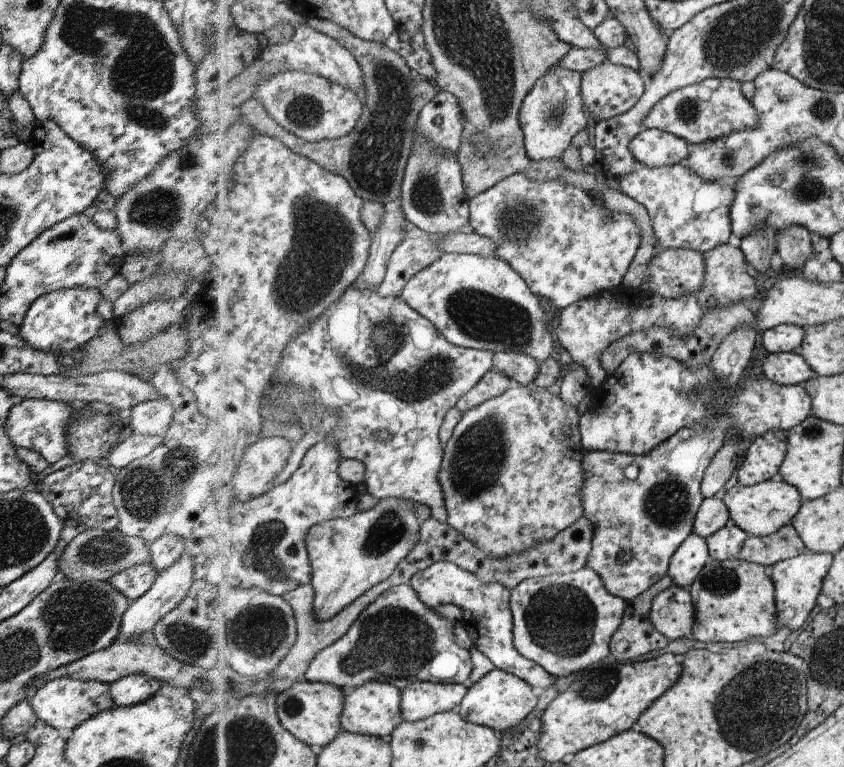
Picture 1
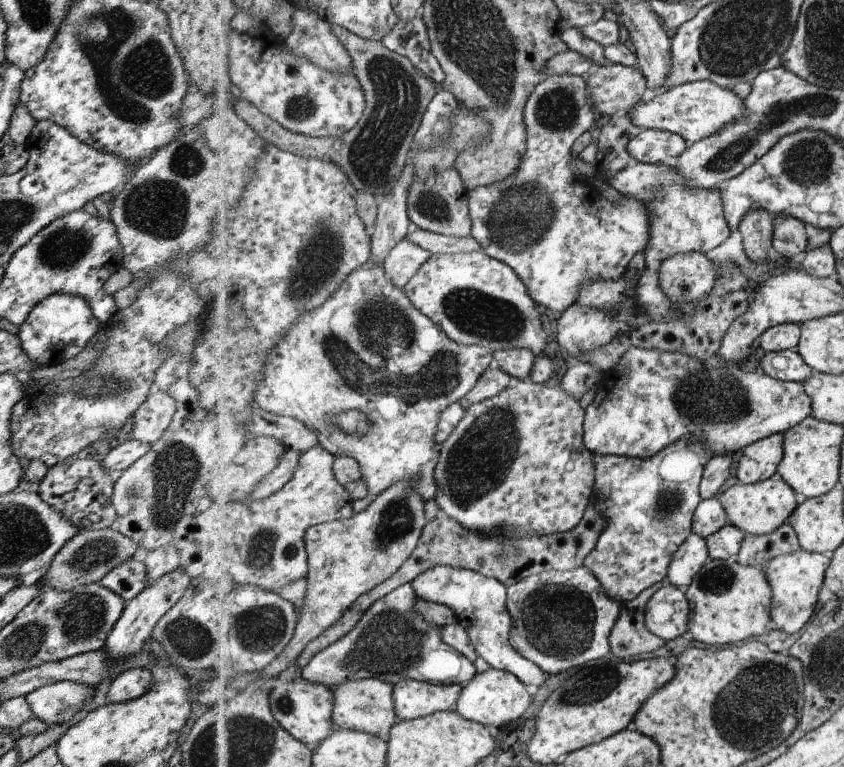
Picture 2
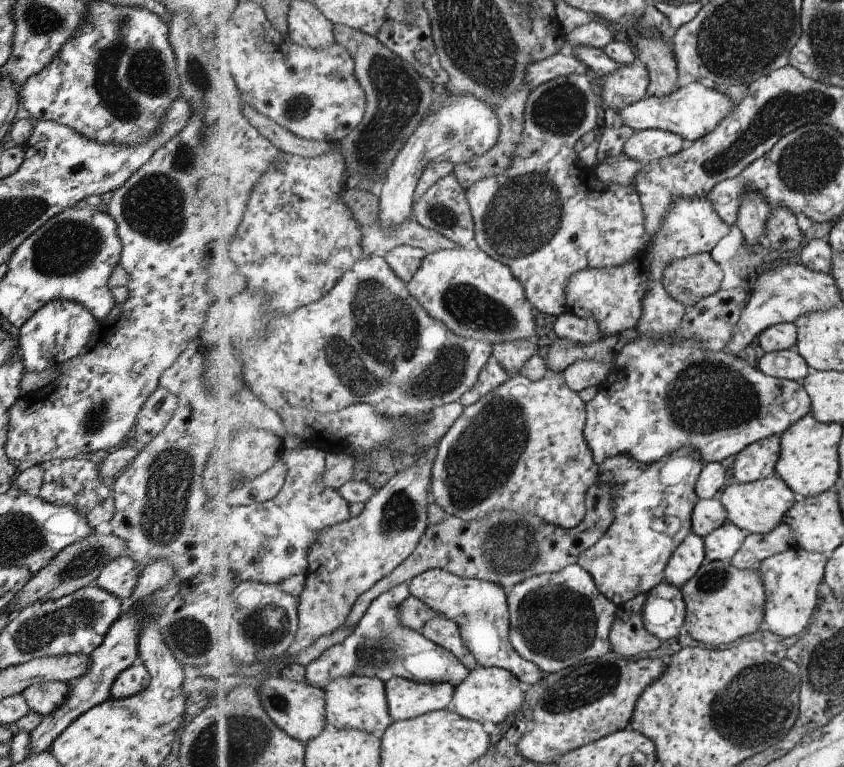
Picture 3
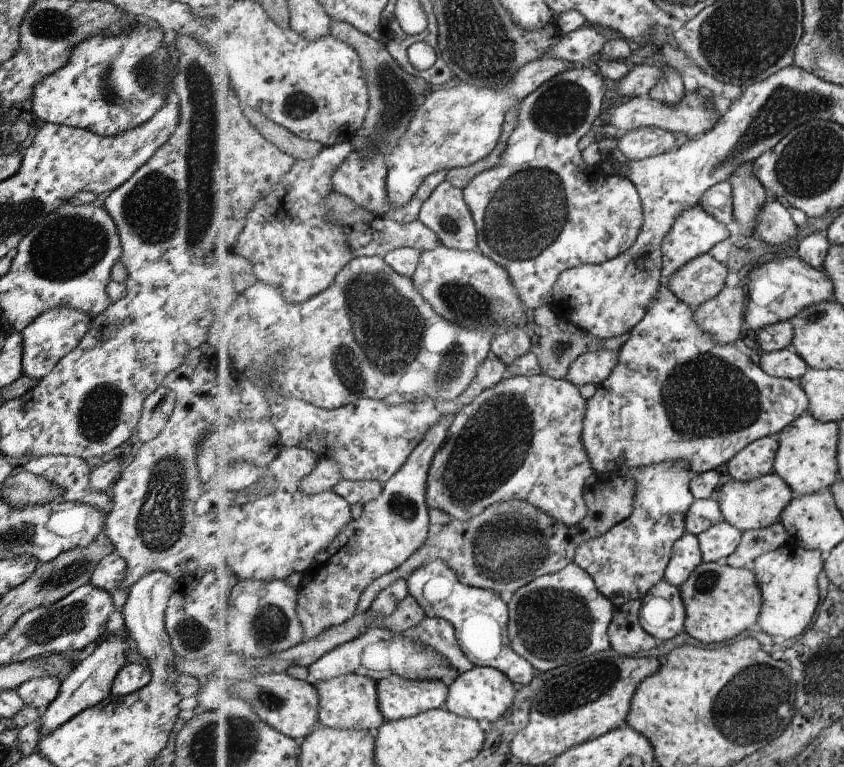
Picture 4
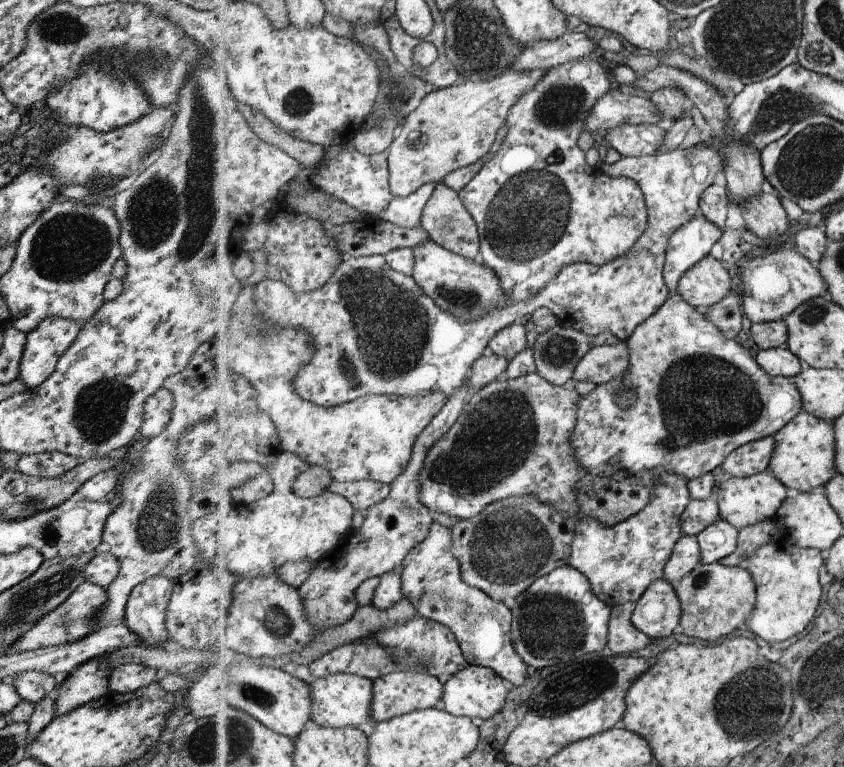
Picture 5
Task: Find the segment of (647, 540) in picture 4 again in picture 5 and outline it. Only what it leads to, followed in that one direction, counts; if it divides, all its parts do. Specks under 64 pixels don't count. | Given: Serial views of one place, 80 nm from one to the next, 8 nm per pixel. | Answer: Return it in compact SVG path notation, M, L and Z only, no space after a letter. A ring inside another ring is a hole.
M665 467L654 468L654 475L656 485L653 487L650 503L635 516L614 527L607 527L595 518L589 520L583 519L581 516L577 518L580 522L576 526L576 539L572 546L570 564L585 573L585 576L588 576L592 582L597 596L613 607L617 604L638 601L656 580L664 578L665 567L672 558L676 544L684 535L682 514L693 499L688 487L689 480L679 473L669 472Z

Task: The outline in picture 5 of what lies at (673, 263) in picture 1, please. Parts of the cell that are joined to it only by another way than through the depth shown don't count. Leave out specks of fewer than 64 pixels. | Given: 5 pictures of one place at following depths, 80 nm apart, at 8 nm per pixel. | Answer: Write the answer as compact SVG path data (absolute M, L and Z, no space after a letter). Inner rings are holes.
M708 254L680 278L678 291L689 304L703 310L733 290L731 281L737 282L734 270Z

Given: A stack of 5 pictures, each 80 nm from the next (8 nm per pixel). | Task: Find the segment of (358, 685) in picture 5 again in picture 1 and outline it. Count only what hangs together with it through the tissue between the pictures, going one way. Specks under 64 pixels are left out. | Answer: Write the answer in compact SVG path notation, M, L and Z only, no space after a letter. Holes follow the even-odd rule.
M365 683L356 689L346 691L346 708L342 715L342 725L345 730L352 733L381 738L392 736L393 731L405 722L401 703L400 688L393 686L391 683Z

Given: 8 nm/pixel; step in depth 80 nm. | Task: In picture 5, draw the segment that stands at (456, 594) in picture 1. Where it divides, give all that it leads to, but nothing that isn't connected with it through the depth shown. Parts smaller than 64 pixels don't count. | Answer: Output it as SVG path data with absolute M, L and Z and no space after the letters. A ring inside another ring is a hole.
M439 522L432 524L432 530L423 543L415 547L405 559L404 566L399 570L402 576L403 598L408 598L418 608L421 616L452 628L458 638L462 651L470 665L491 667L505 678L512 686L523 684L527 674L532 671L523 657L516 651L512 641L512 609L502 601L495 600L480 588L467 584L462 577L460 564L453 552L453 532L441 526Z

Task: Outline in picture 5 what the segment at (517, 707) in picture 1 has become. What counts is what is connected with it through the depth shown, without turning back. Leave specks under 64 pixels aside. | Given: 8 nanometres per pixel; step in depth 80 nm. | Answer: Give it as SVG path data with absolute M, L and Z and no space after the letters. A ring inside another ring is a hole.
M469 665L456 675L444 680L441 706L454 715L469 718L492 719L508 702L512 685L491 667Z

